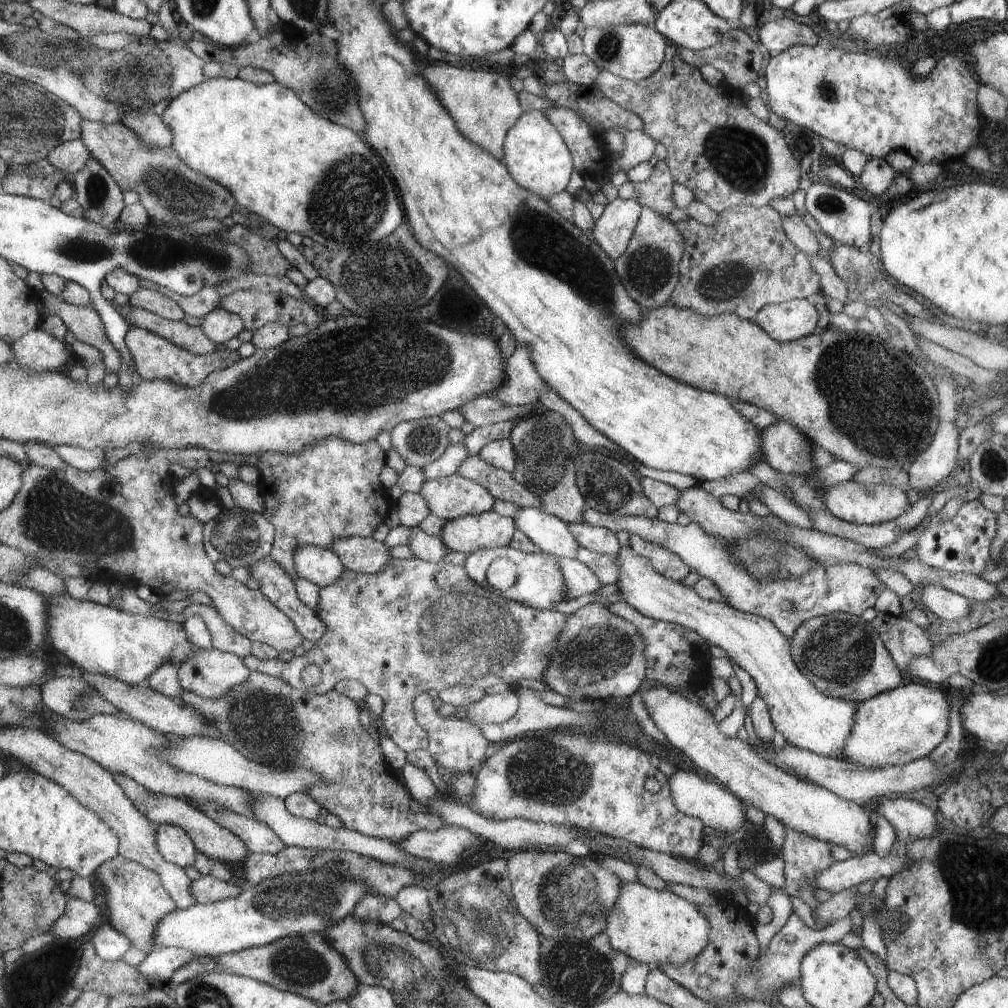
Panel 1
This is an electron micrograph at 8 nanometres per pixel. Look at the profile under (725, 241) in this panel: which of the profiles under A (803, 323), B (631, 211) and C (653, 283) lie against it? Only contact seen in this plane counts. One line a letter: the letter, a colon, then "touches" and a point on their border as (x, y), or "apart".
A: touches (775, 302)
B: apart
C: touches (679, 261)

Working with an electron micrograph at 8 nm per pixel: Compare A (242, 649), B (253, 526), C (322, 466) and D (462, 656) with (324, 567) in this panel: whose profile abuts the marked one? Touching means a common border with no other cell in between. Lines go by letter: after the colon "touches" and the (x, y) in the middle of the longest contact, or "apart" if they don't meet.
A: apart
B: apart
C: touches (294, 558)
D: touches (336, 579)

